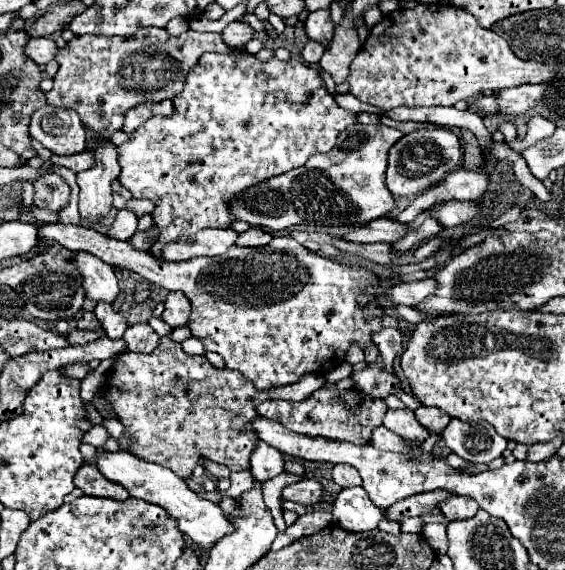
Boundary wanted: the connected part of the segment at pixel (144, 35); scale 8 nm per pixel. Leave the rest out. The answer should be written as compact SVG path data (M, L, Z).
M143 27L135 37L127 39L81 35L63 49L57 49L55 61L59 63L59 71L53 77L55 85L47 93L47 103L77 111L83 125L97 135L97 139L109 139L109 135L121 131L123 115L133 105L175 97L185 85L189 69L207 51L231 53L219 33L187 31L171 37L165 29Z

